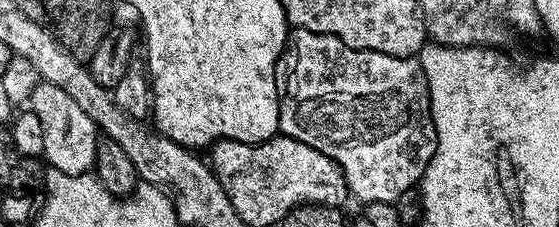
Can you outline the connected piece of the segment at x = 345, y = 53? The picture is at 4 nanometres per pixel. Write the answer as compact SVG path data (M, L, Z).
M305 28L295 29L289 35L288 43L280 53L280 61L276 63L276 89L280 95L280 132L294 138L298 142L306 142L306 146L314 146L322 154L326 154L344 172L344 183L347 191L352 192L360 202L377 200L395 204L396 199L406 190L417 187L424 176L430 158L434 158L436 149L436 127L432 121L432 107L428 97L426 74L422 70L419 59L406 56L391 56L381 52L362 52L359 48L346 46L336 36L327 36L321 32L311 32Z

